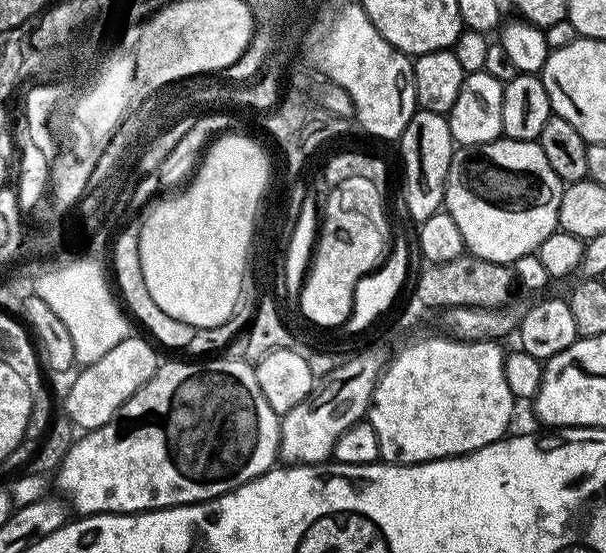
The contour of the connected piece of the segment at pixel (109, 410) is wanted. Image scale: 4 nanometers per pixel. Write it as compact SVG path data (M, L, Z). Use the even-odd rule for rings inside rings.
M136 334L126 336L108 354L79 371L79 376L71 382L70 389L66 392L65 415L82 430L107 424L120 410L120 406L124 406L124 402L128 402L128 398L132 398L140 386L150 381L160 363L157 351L159 349L149 339L141 340Z

